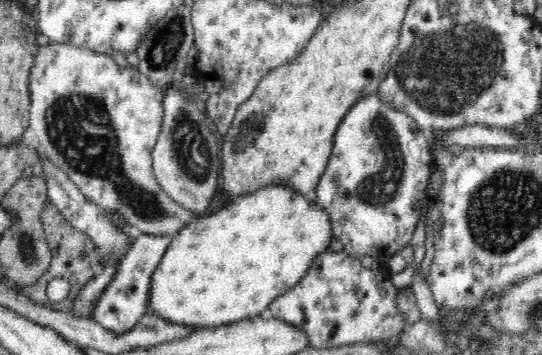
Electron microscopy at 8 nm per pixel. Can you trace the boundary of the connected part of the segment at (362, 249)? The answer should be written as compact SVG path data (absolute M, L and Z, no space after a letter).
M374 91L359 98L337 126L328 165L312 193L313 207L320 208L329 217L332 237L344 244L344 251L358 258L370 255L386 263L392 255L411 244L431 174L432 157L428 153L427 135L414 119L394 110Z

